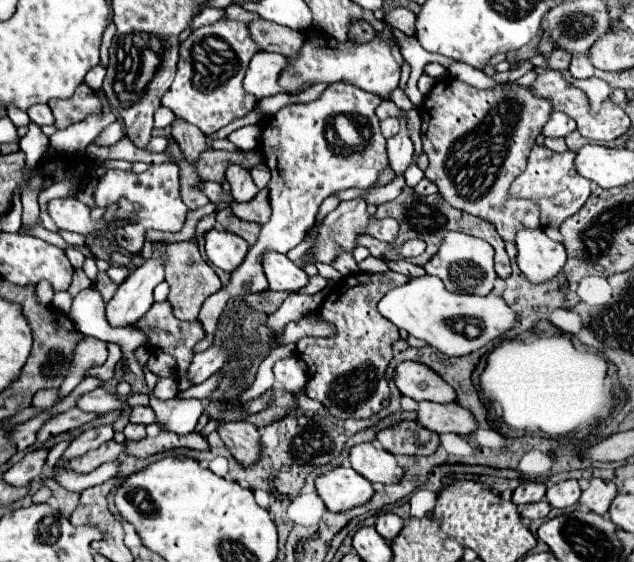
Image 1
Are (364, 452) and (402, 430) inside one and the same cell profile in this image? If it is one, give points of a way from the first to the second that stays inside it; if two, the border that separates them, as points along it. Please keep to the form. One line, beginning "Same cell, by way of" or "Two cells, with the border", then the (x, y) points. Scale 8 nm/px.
Two cells, with the border (375, 441), (385, 451), (396, 455)

